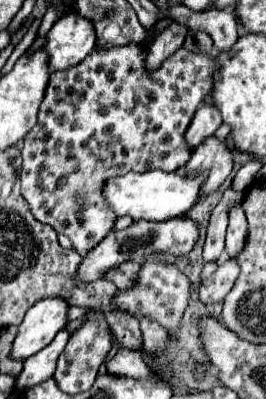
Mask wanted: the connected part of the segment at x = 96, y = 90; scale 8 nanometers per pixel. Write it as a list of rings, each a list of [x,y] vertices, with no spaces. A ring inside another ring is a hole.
[[[128,44],[124,48],[92,52],[78,66],[52,72],[38,112],[38,122],[20,144],[24,158],[20,172],[22,196],[30,204],[34,218],[68,236],[80,256],[86,256],[112,230],[112,224],[114,230],[120,230],[134,222],[130,216],[116,220],[114,212],[102,202],[100,186],[108,178],[126,174],[130,170],[146,172],[158,168],[174,172],[188,162],[190,150],[186,148],[184,132],[200,102],[204,102],[204,98],[210,94],[212,74],[218,68],[214,62],[214,52],[192,54],[180,48],[152,74],[146,72],[144,58],[146,48],[140,44]]]

